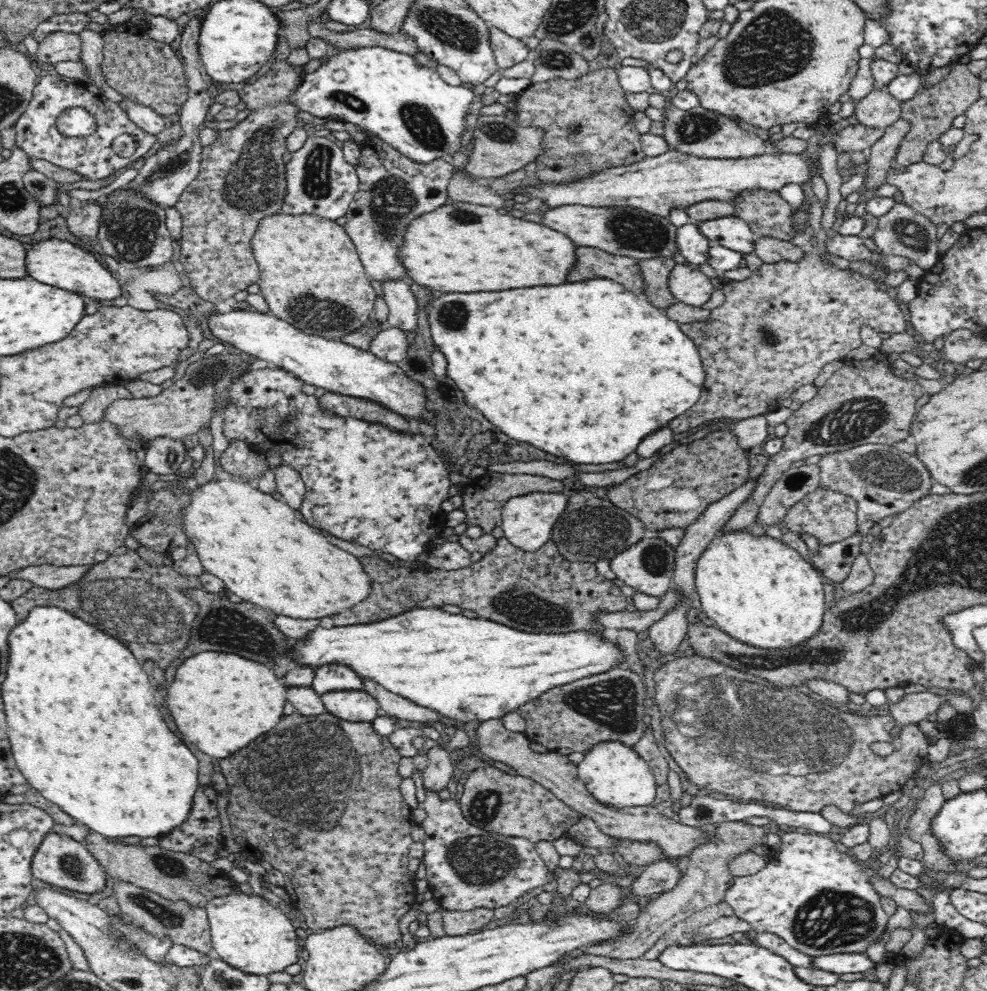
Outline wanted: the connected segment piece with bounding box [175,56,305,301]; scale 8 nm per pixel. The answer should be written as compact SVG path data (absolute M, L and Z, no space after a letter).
M277 59L262 77L254 78L238 92L239 98L246 103L248 116L227 131L220 131L216 143L204 147L200 156L200 170L194 180L184 189L175 208L182 215L180 232L180 256L178 262L188 277L190 288L203 299L214 301L230 298L240 290L246 290L260 280L260 267L252 254L250 238L259 220L281 212L286 195L284 179L287 138L298 127L296 92L304 78L304 65L292 65L286 59Z

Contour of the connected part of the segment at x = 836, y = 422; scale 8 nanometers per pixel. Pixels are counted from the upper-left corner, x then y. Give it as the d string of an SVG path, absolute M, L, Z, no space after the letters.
M874 352L869 359L857 360L852 358L852 362L848 362L837 369L823 386L818 387L815 396L801 404L800 408L794 411L785 421L787 432L781 438L783 442L782 450L767 457L763 472L754 482L756 486L754 486L752 494L738 506L725 526L735 528L735 530L742 530L742 528L751 526L758 516L759 508L762 506L768 491L774 486L774 482L782 476L785 470L804 461L805 458L816 456L816 454L822 455L824 453L848 450L854 446L893 446L894 442L907 439L910 435L910 425L916 414L916 401L926 393L922 386L915 381L894 376L890 367L886 355L882 352Z

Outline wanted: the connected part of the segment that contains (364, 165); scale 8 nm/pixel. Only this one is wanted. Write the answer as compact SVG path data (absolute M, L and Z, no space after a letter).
M378 137L376 140L368 140L360 144L360 160L354 168L358 175L359 188L345 214L347 220L343 225L344 230L352 239L367 276L374 280L388 280L388 278L404 280L406 272L396 256L398 246L402 242L402 234L412 218L424 212L432 212L446 204L449 198L446 186L454 174L452 162L444 157L436 158L432 162L414 162Z

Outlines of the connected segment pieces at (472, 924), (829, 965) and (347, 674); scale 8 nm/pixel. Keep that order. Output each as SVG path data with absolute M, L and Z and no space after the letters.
M485 906L472 910L448 910L440 907L439 910L442 913L444 934L448 936L468 934L494 919L493 909Z
M847 952L813 957L814 967L836 974L856 974L874 970L877 965L865 952Z
M324 664L315 670L312 688L321 696L332 690L365 691L361 677L345 664Z

